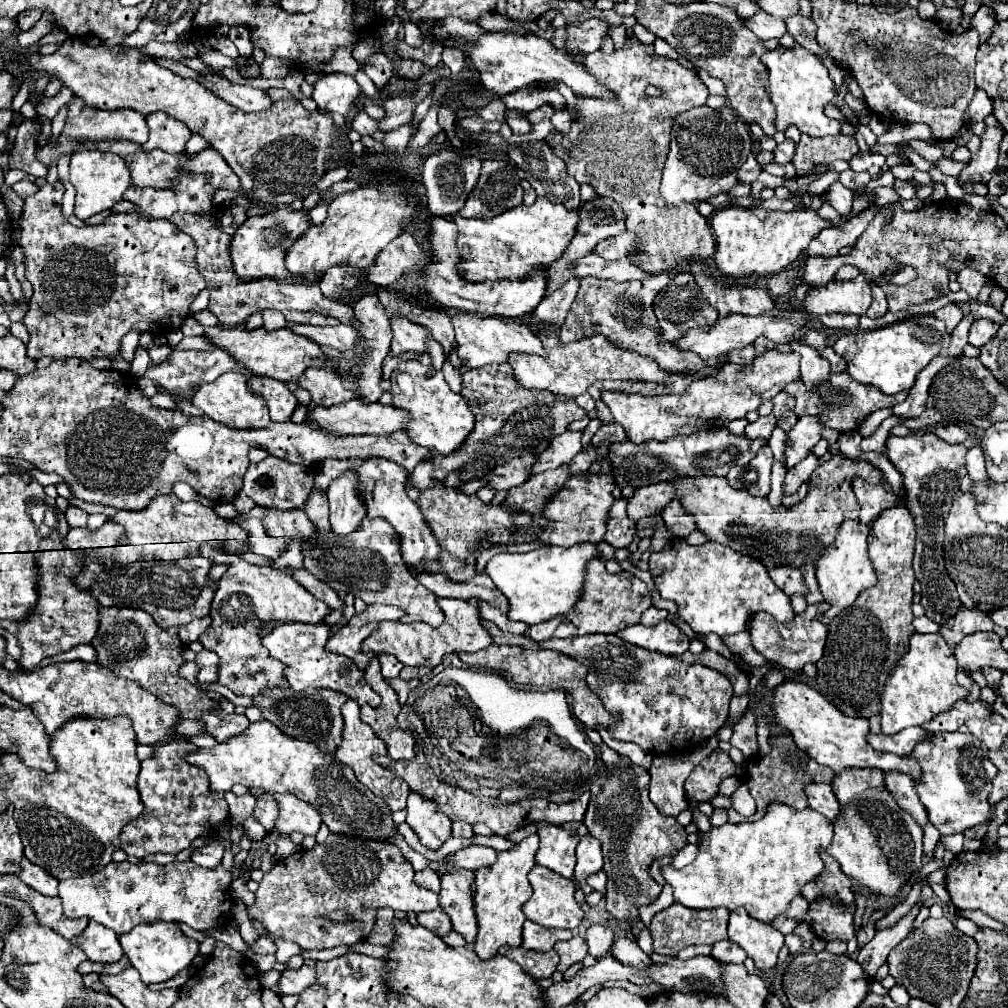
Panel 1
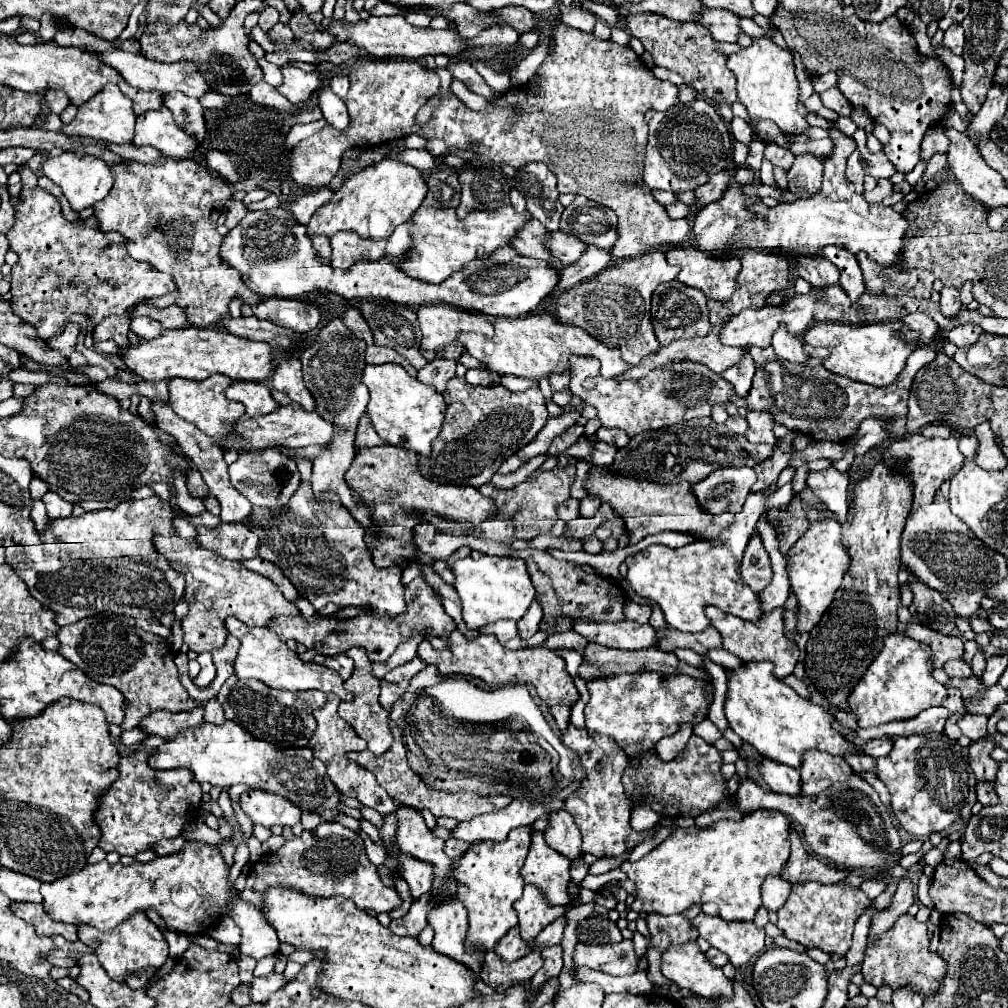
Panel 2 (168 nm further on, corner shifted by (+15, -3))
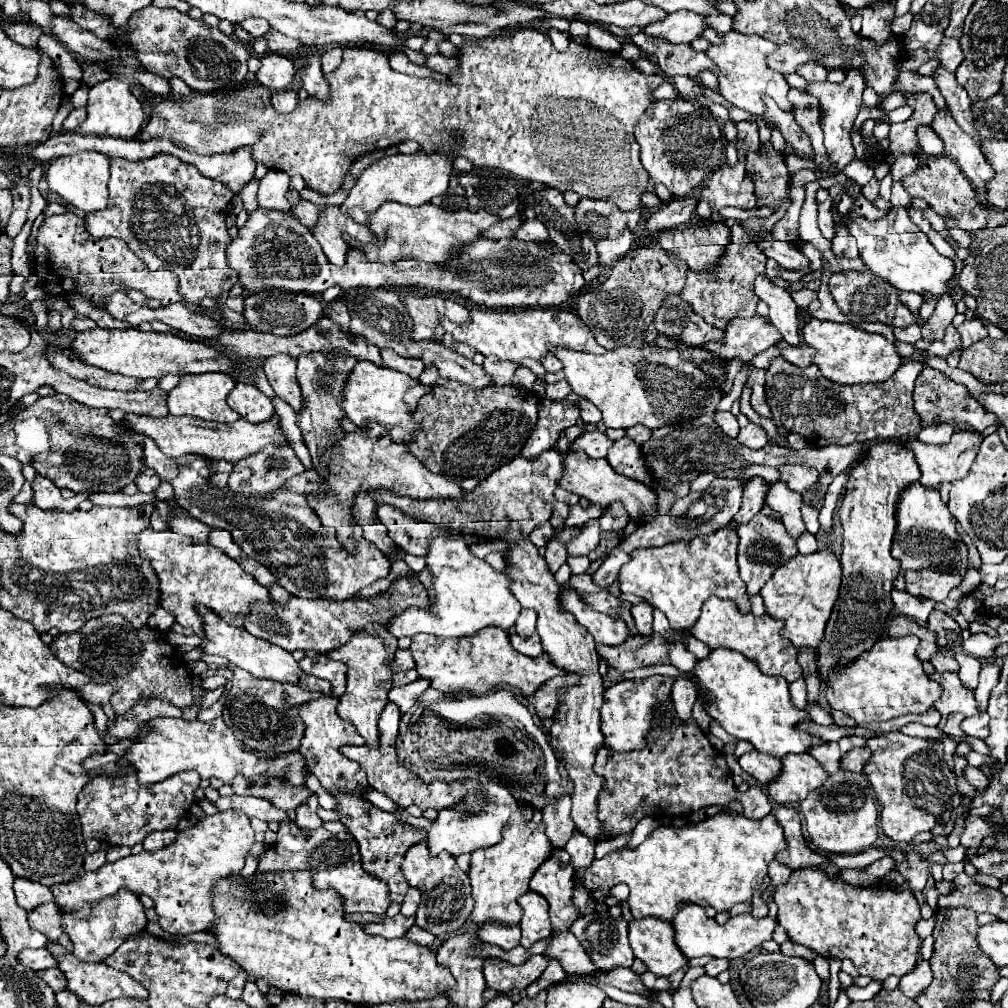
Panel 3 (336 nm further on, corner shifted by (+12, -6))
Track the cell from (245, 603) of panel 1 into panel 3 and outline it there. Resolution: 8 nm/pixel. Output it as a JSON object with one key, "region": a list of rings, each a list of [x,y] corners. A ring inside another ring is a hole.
{"region":[[[151,528],[137,534],[139,556],[149,560],[151,568],[159,578],[159,606],[175,616],[175,622],[193,628],[203,638],[203,622],[195,612],[195,604],[205,604],[209,610],[219,614],[231,626],[243,626],[243,616],[249,612],[249,604],[255,600],[271,602],[265,586],[257,584],[255,578],[211,544],[189,542],[187,536],[171,530],[155,532]]]}

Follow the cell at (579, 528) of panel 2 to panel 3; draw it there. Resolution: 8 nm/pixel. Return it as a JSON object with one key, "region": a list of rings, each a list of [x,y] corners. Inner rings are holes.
{"region":[[[551,540],[547,544],[547,552],[543,556],[547,560],[547,566],[551,568],[551,572],[555,574],[563,564],[565,564],[565,558],[567,558],[567,550],[565,550],[565,544],[559,542],[559,540]]]}

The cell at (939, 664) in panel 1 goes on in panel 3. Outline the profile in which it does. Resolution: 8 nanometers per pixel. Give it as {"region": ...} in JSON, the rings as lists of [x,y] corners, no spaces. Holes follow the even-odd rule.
{"region":[[[909,634],[903,638],[881,638],[873,644],[873,648],[869,652],[863,652],[861,656],[857,656],[851,664],[843,666],[843,668],[833,668],[827,674],[827,704],[835,710],[845,712],[847,716],[851,716],[857,724],[861,722],[883,722],[883,720],[891,720],[903,714],[925,714],[935,700],[939,700],[939,696],[943,694],[943,688],[939,688],[937,682],[933,682],[921,668],[919,658],[915,656],[915,650],[919,646],[919,640]]]}

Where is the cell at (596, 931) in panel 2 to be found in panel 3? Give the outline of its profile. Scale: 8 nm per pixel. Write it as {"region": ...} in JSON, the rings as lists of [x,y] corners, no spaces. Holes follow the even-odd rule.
{"region":[[[587,912],[571,926],[571,932],[591,956],[595,972],[609,972],[619,966],[631,968],[633,956],[627,940],[627,922],[623,916],[613,918],[609,912]]]}

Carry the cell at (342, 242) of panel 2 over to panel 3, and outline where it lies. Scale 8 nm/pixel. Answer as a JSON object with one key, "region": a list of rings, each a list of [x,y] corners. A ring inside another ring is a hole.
{"region":[[[321,206],[319,220],[309,230],[315,236],[315,240],[321,244],[327,260],[331,264],[337,264],[337,266],[341,266],[345,262],[347,248],[351,248],[341,238],[343,232],[347,232],[353,238],[357,238],[359,242],[373,242],[373,244],[377,244],[375,236],[371,236],[371,232],[369,232],[369,228],[359,224],[359,222],[355,222],[345,212],[341,212],[339,206]]]}

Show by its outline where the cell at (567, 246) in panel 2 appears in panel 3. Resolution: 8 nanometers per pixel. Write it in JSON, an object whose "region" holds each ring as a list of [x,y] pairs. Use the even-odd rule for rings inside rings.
{"region":[[[527,220],[525,224],[521,224],[515,232],[513,238],[517,240],[531,240],[531,242],[549,242],[549,234],[547,228],[539,222],[539,220]]]}

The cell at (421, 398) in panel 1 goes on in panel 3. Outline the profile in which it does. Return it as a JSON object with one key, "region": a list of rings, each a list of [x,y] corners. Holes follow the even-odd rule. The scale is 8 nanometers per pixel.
{"region":[[[357,362],[355,368],[351,370],[345,386],[343,386],[341,410],[357,426],[363,426],[365,420],[373,420],[373,422],[385,426],[387,430],[403,430],[403,432],[413,436],[417,426],[413,422],[413,414],[409,412],[407,404],[403,402],[403,396],[415,384],[419,384],[419,380],[415,380],[415,378],[403,374],[403,372],[379,368],[371,362]]]}

